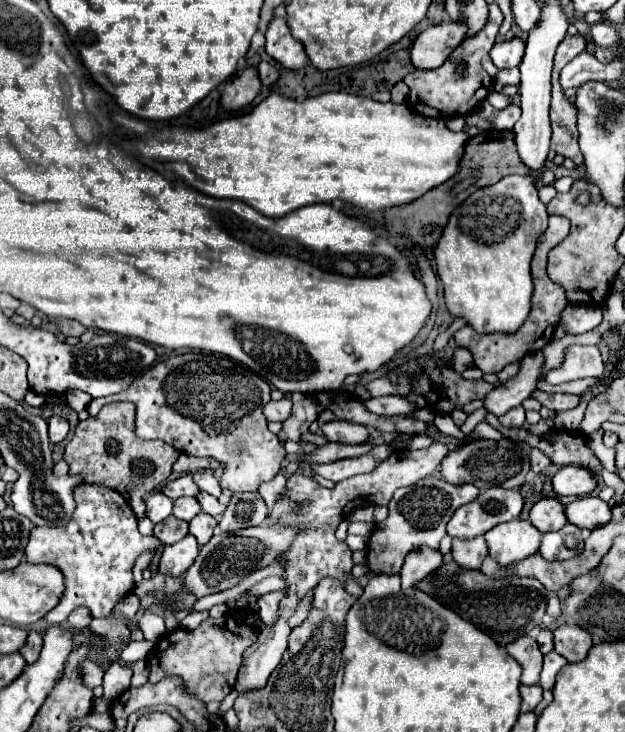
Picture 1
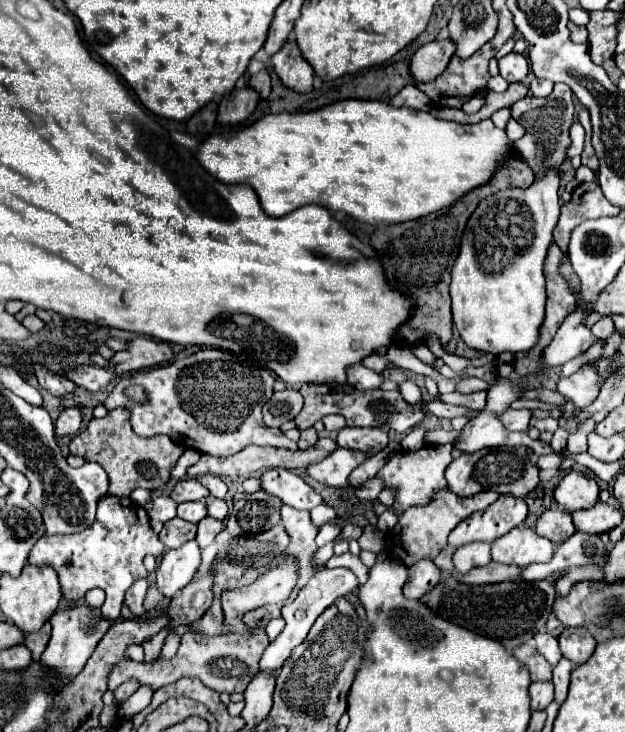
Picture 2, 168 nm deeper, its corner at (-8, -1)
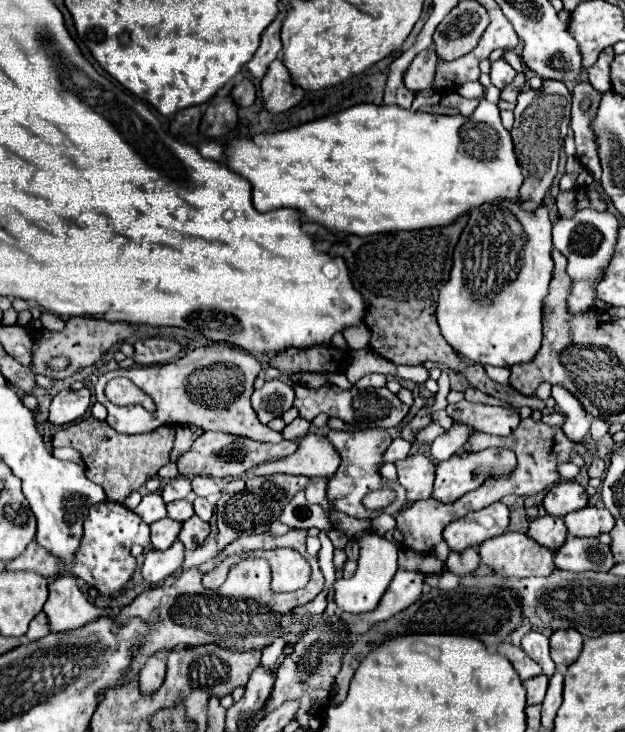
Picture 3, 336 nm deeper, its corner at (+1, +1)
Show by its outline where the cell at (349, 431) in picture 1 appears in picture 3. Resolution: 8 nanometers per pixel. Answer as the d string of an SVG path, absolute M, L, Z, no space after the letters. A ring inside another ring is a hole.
M362 429L360 432L354 432L354 434L330 430L330 432L328 432L328 440L332 442L332 446L336 448L336 452L340 454L340 460L342 460L340 466L338 466L338 470L336 470L336 474L328 480L328 490L326 490L326 498L328 498L328 502L334 506L336 512L344 512L344 514L348 514L348 516L357 519L366 518L372 520L374 516L376 516L376 511L372 513L372 511L366 510L366 508L362 506L362 498L364 498L368 492L372 492L372 490L376 490L376 488L382 488L382 486L392 488L392 490L396 490L396 494L398 494L396 502L390 504L390 506L384 510L384 513L396 516L398 512L406 506L406 490L400 486L400 482L398 482L398 480L384 480L382 474L380 474L380 466L382 466L382 462L384 462L382 456L384 456L386 448L388 448L390 442L392 442L390 434L388 434L385 429Z

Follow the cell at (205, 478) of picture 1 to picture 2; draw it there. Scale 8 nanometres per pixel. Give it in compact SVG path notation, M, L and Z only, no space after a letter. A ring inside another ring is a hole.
M201 476L199 478L199 482L203 484L203 486L207 486L209 488L209 492L215 496L215 498L225 498L225 494L227 494L227 484L219 478L219 476Z

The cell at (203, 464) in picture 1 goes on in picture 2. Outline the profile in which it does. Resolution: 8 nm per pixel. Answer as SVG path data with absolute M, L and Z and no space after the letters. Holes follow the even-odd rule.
M319 438L317 444L309 450L281 450L281 448L259 448L259 446L247 446L243 448L239 454L233 454L233 456L227 456L227 458L213 458L213 456L207 456L203 454L201 460L193 466L187 468L187 474L191 478L197 478L201 474L217 474L217 476L249 476L249 474L259 474L263 470L269 470L269 468L287 468L287 470L303 470L315 462L321 462L323 458L327 458L327 454L331 454L331 450L337 450L337 442L331 440L331 438Z

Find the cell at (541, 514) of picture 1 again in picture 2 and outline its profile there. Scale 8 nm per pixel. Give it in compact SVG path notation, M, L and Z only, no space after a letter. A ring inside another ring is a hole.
M545 510L537 520L537 534L549 538L553 544L565 542L573 532L575 524L569 512L563 510Z

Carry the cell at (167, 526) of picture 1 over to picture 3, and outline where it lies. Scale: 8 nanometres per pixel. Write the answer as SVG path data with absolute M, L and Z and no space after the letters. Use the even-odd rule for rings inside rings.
M162 518L162 520L154 522L150 528L152 528L152 546L156 550L166 550L178 538L182 522L176 522L172 518Z

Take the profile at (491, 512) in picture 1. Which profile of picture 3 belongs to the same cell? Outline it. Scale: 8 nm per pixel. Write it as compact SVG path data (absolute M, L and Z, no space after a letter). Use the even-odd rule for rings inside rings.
M494 502L482 510L470 512L450 522L444 528L444 540L454 552L456 550L462 552L466 548L478 548L484 540L506 532L508 516L510 516L508 506L502 502Z

